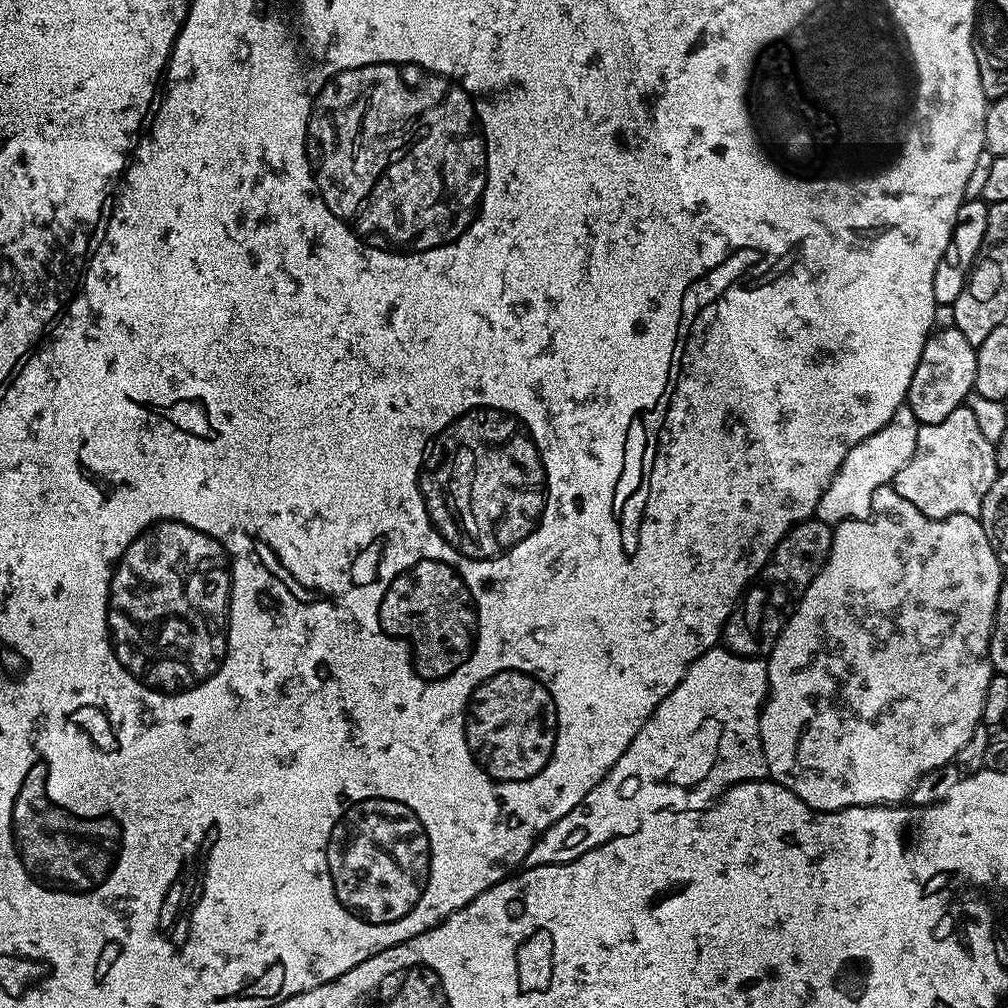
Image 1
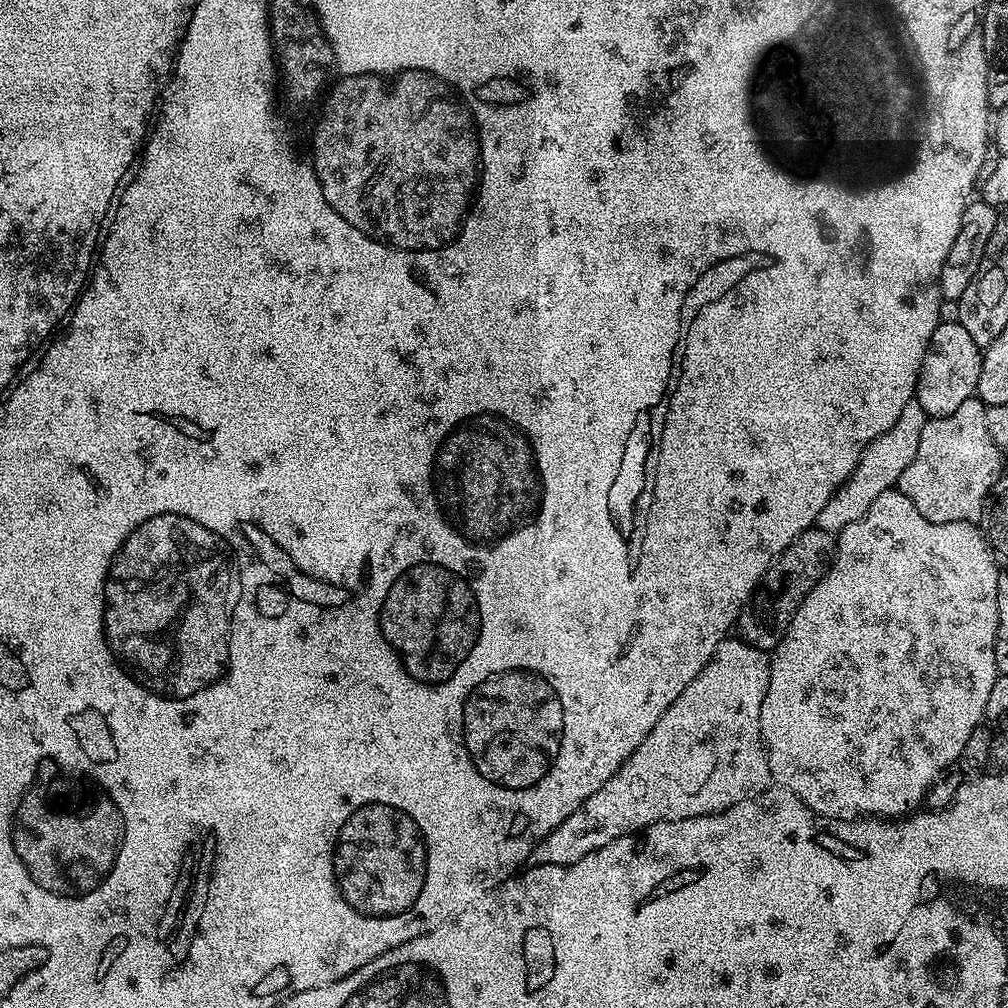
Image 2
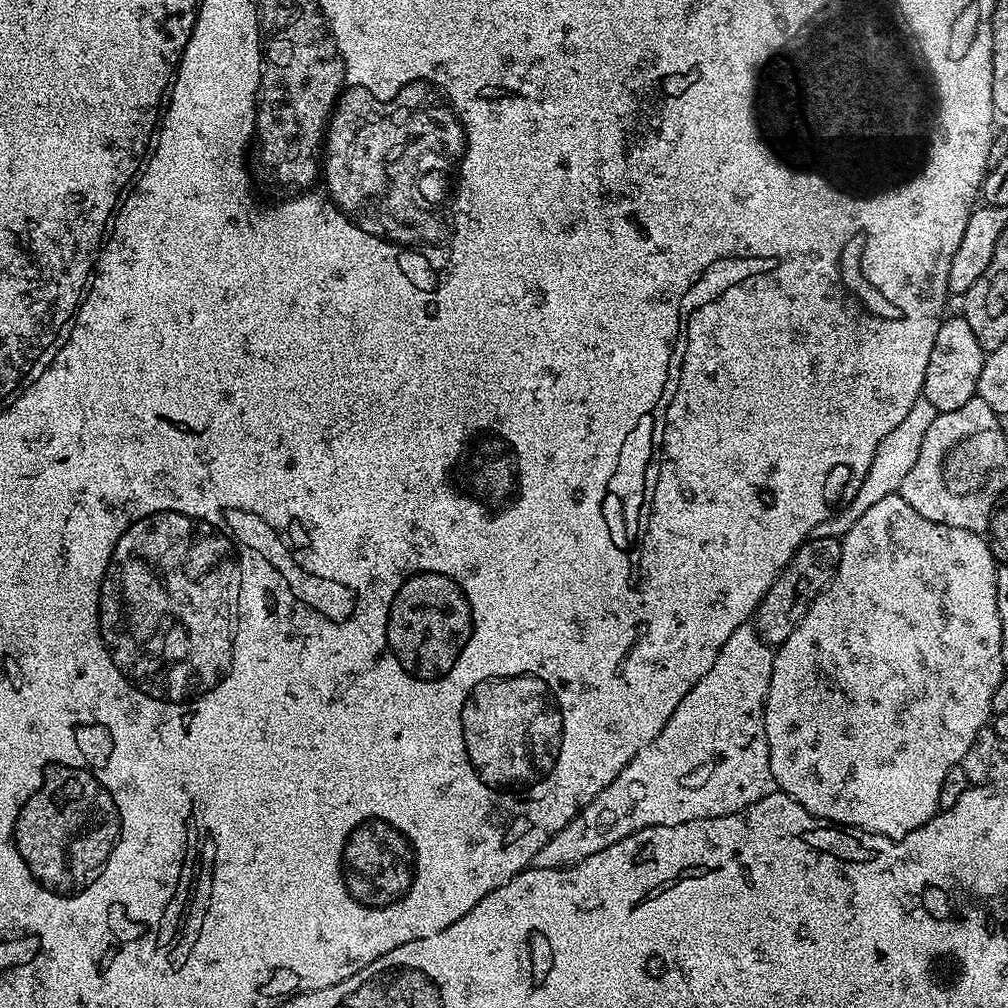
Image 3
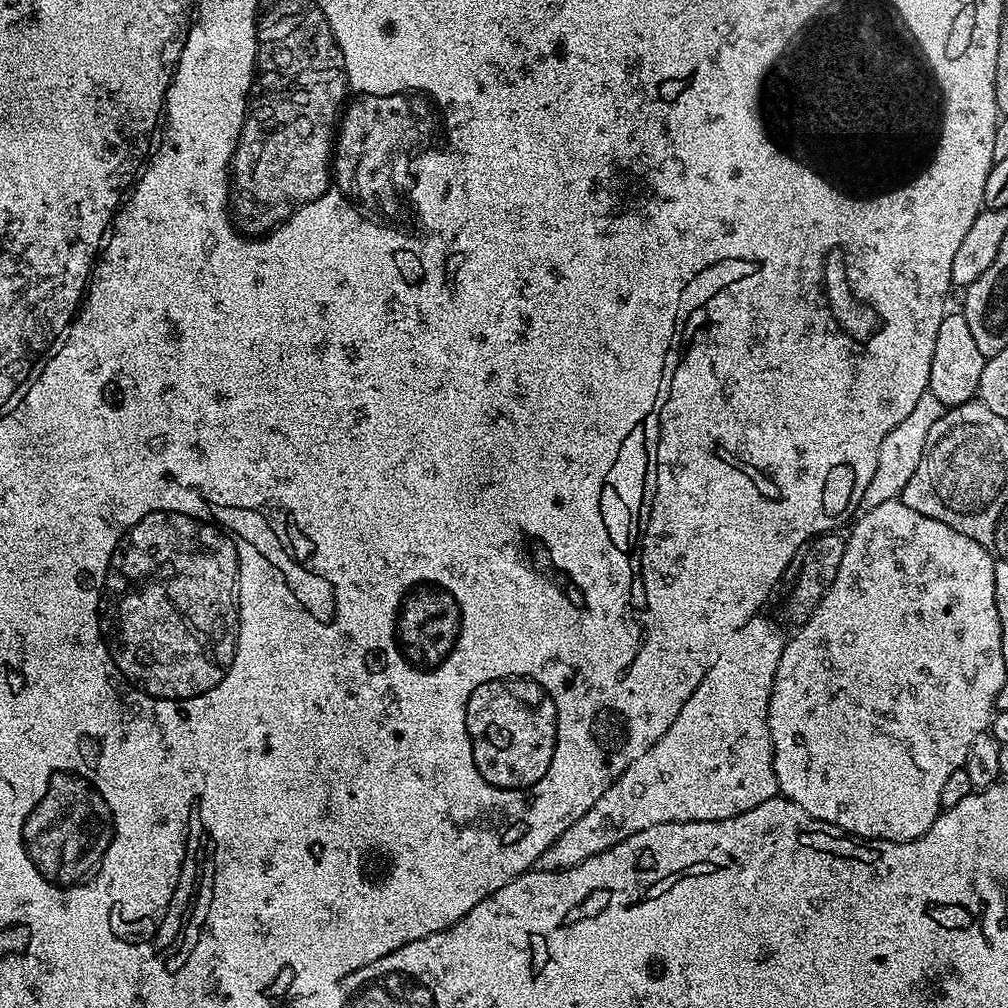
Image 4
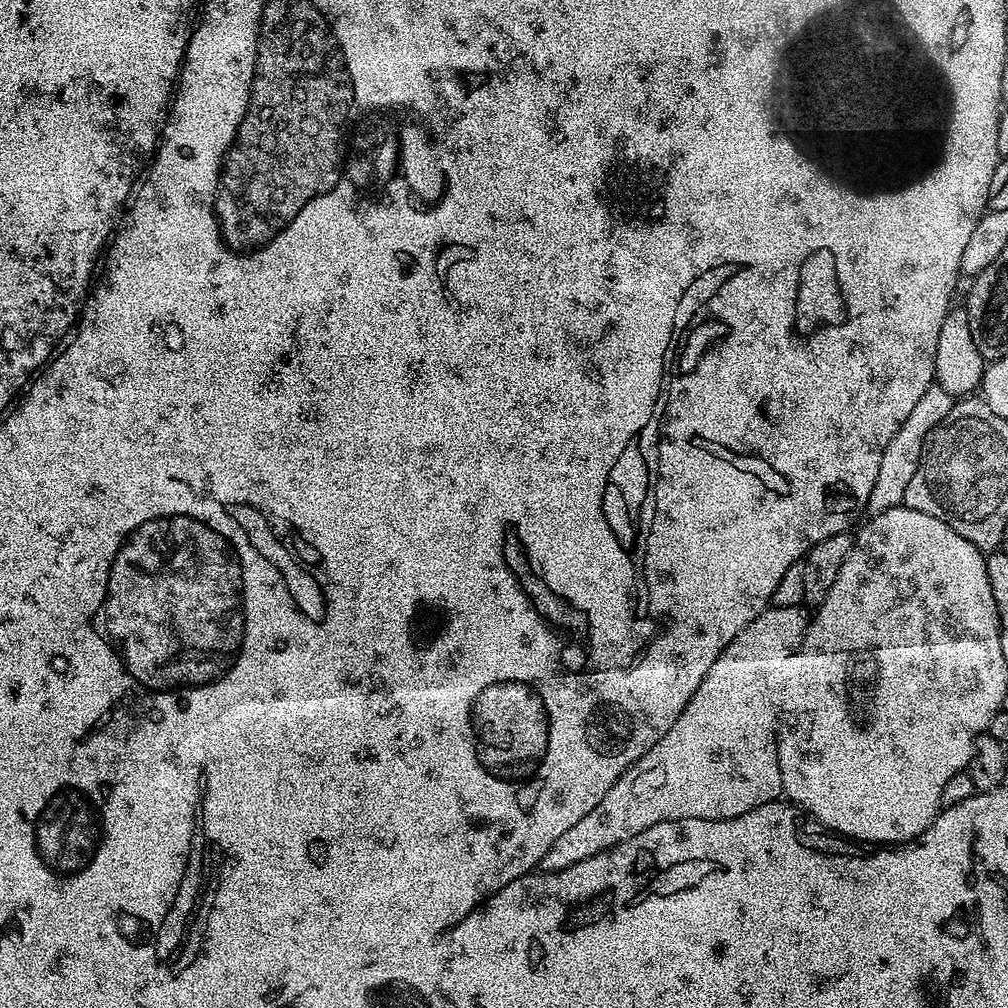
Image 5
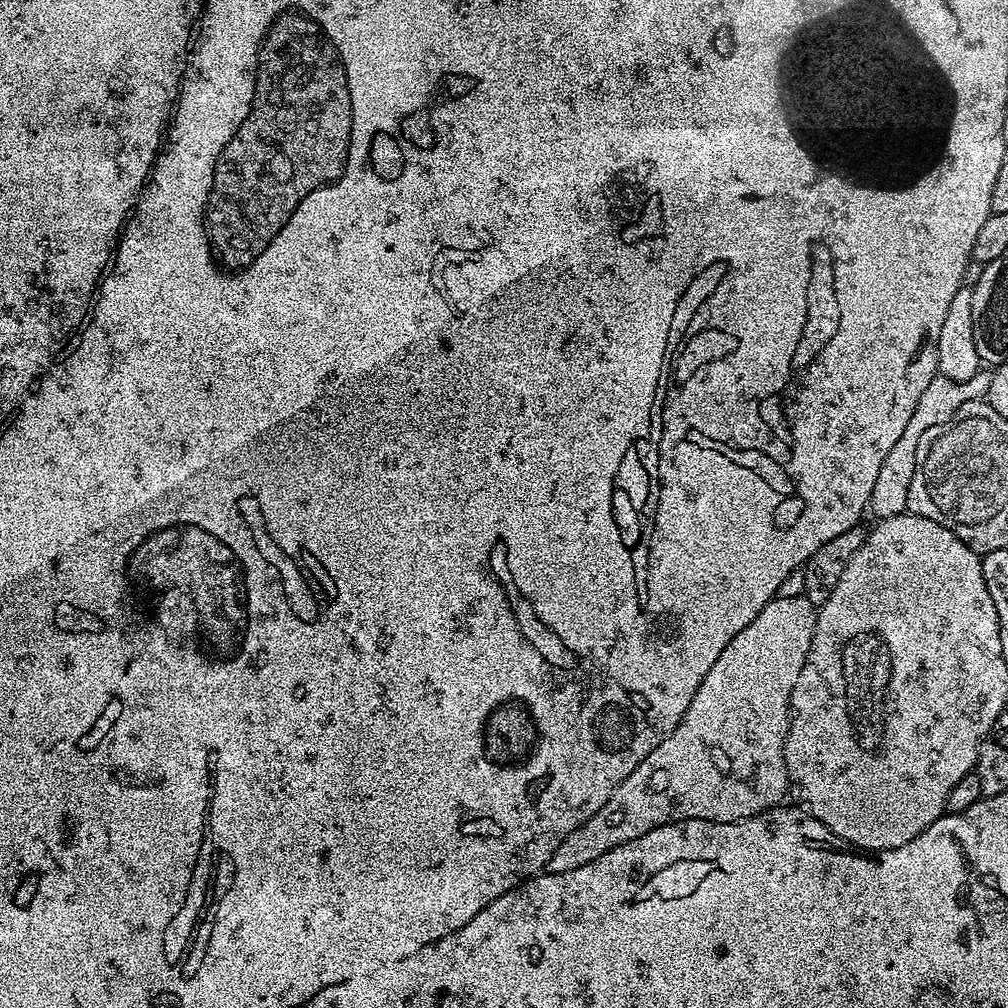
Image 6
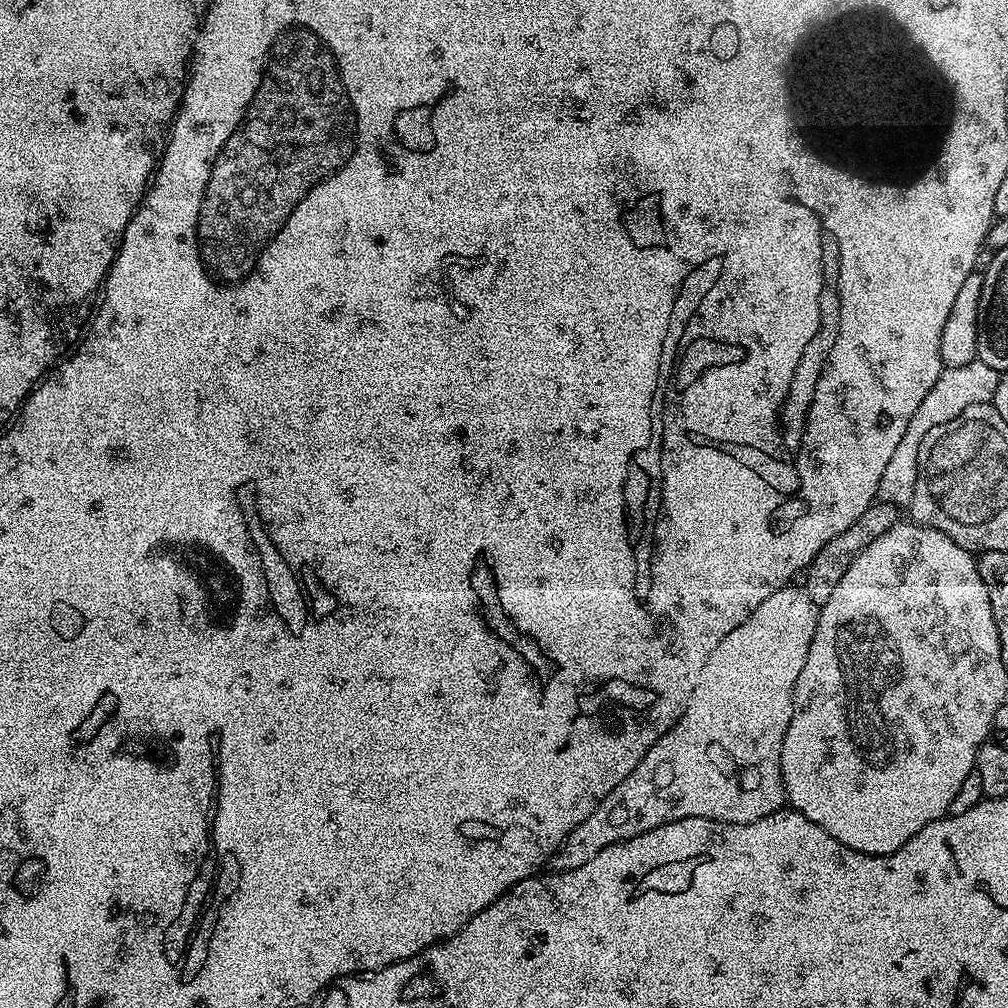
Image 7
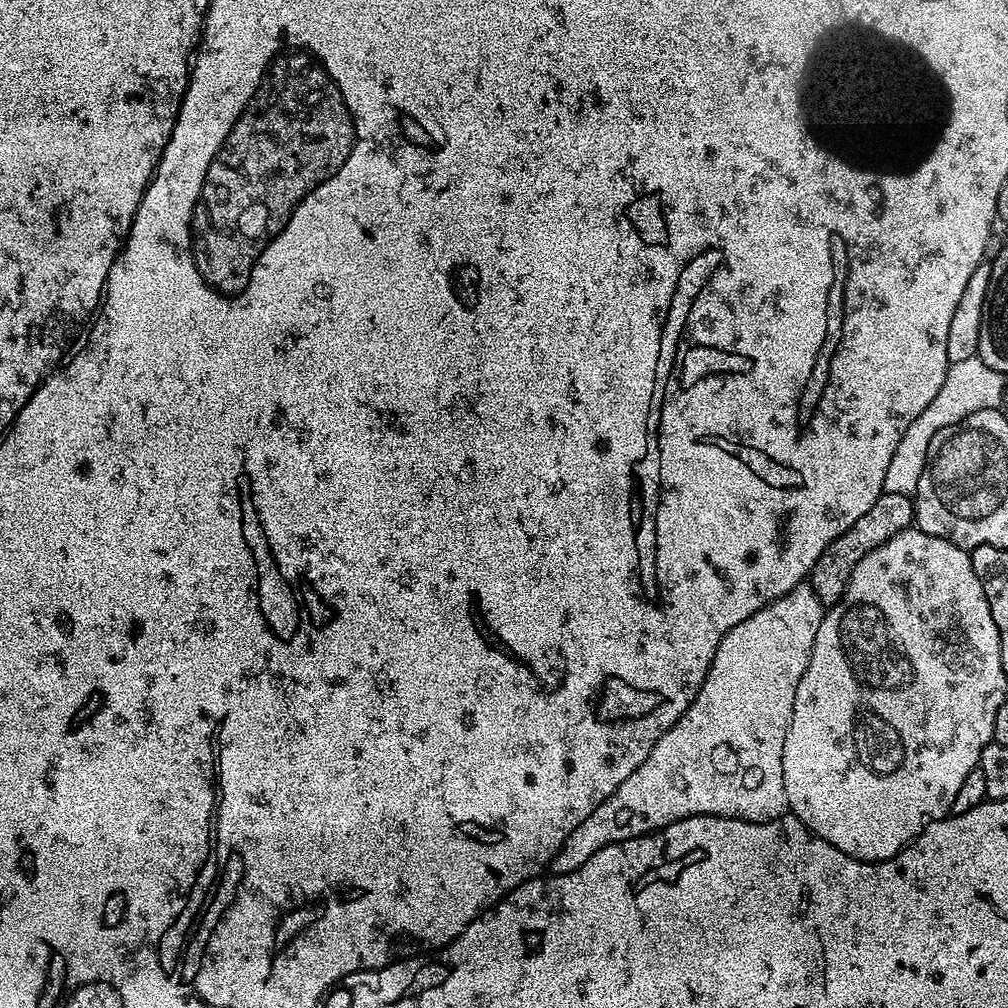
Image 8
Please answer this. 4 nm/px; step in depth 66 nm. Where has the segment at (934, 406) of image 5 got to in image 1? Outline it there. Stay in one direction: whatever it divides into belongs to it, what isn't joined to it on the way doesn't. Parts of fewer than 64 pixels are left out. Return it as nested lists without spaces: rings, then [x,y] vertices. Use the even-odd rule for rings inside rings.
[[[905,406],[896,411],[894,418],[890,418],[882,430],[870,434],[870,438],[862,438],[862,442],[846,454],[838,474],[826,488],[826,494],[822,494],[814,513],[815,519],[835,526],[847,520],[865,520],[871,516],[874,490],[889,487],[894,474],[910,462],[914,446],[918,446],[919,429],[920,424],[914,414]]]

